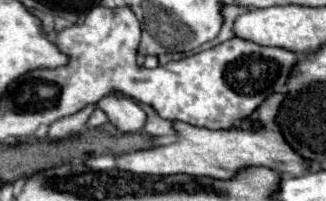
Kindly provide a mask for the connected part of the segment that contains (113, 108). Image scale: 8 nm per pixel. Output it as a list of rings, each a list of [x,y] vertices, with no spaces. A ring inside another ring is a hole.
[[[103,97],[103,101],[99,101],[99,105],[109,121],[119,129],[119,133],[139,133],[145,127],[147,121],[147,113],[141,109],[139,103],[135,103],[129,97]]]

